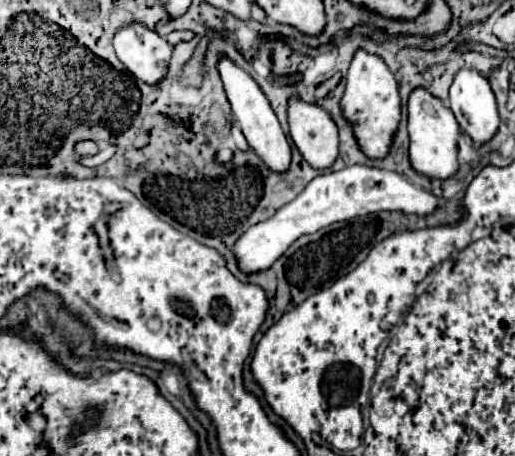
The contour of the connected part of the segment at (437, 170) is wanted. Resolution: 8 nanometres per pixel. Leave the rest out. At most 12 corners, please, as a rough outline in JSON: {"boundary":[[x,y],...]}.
{"boundary":[[408,97],[412,167],[434,179],[458,171],[460,127],[442,99]]}

